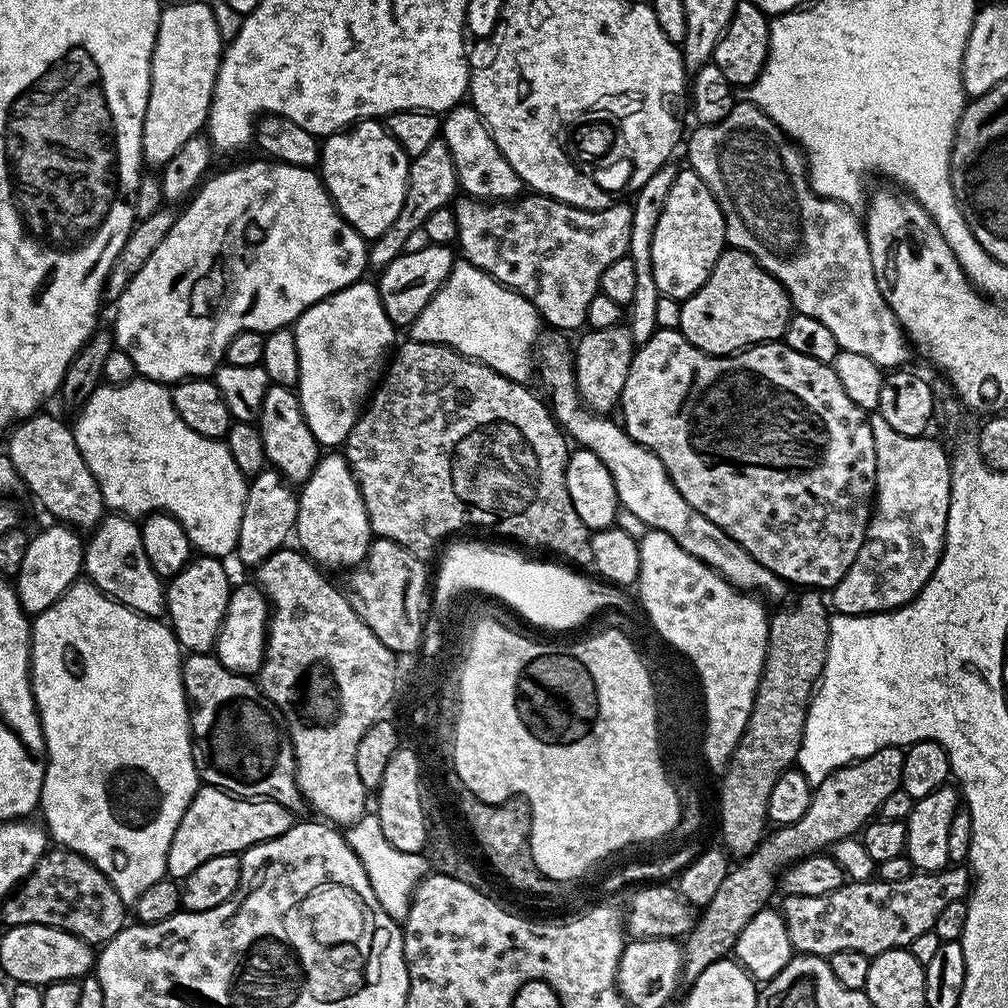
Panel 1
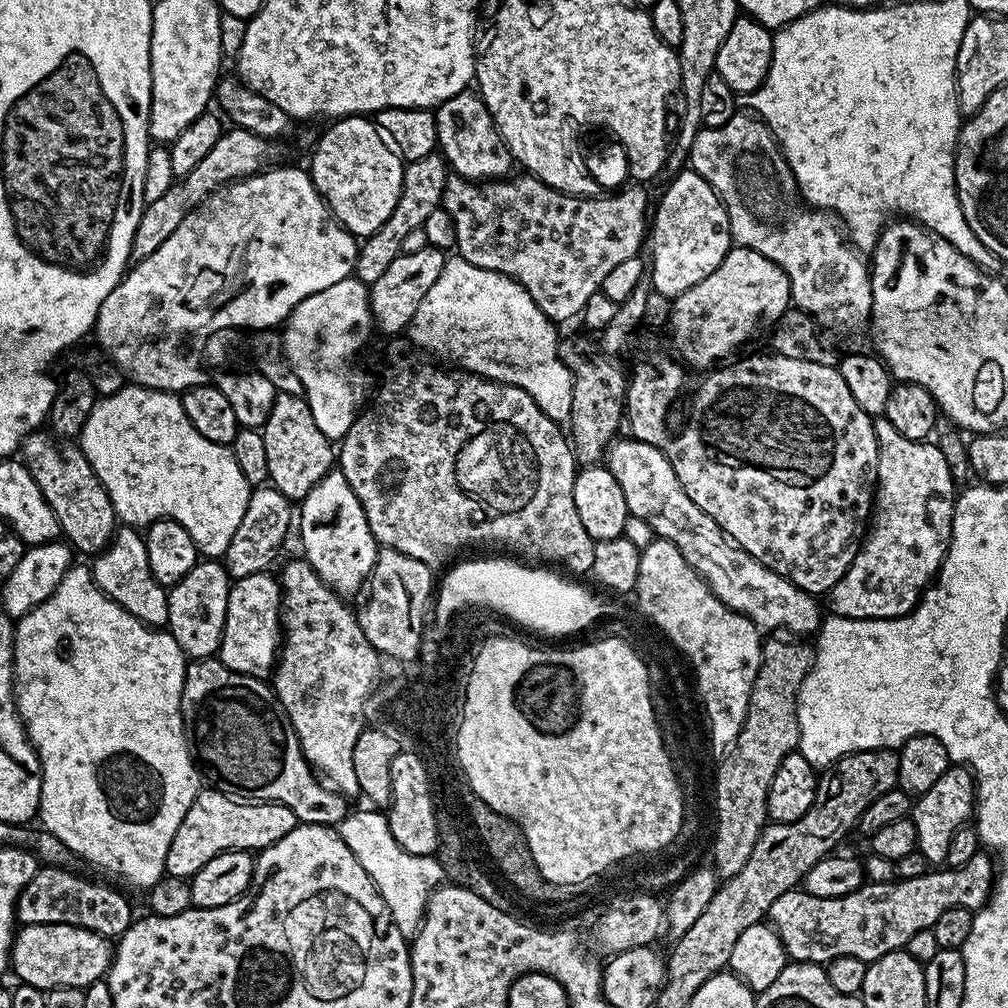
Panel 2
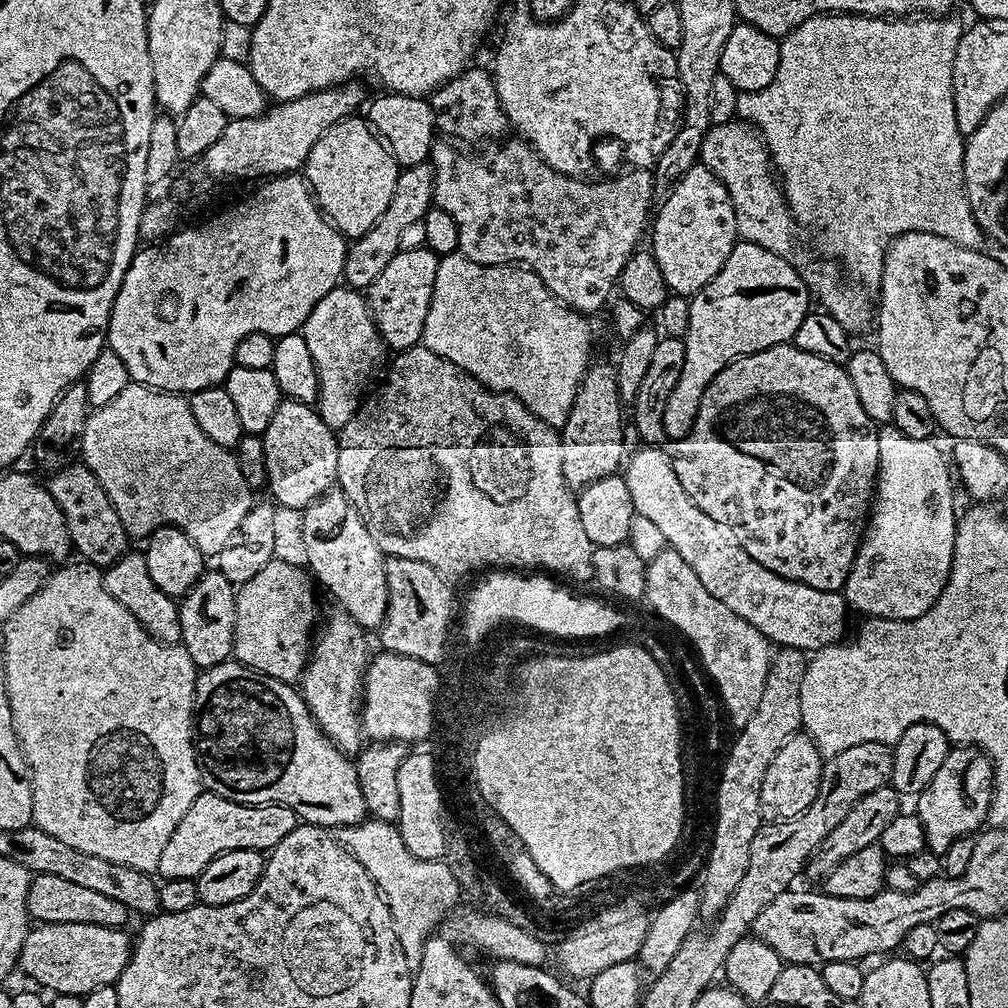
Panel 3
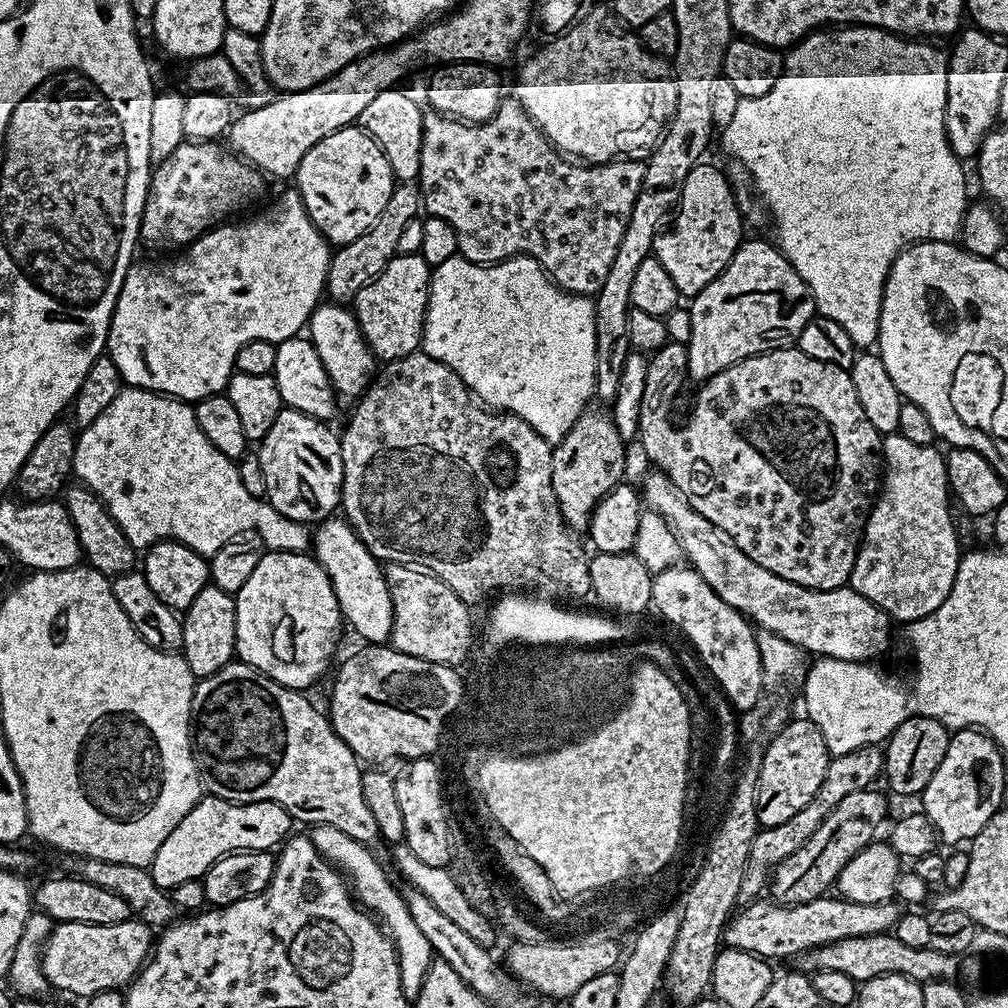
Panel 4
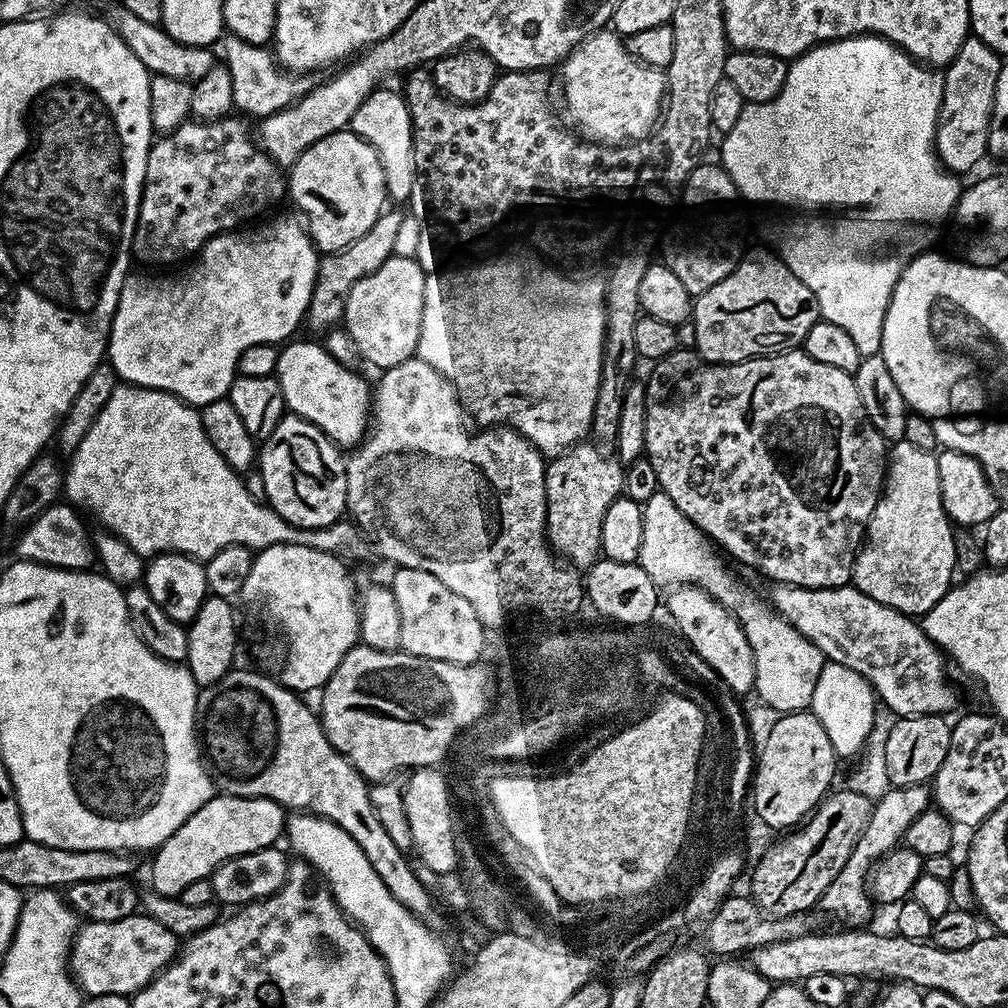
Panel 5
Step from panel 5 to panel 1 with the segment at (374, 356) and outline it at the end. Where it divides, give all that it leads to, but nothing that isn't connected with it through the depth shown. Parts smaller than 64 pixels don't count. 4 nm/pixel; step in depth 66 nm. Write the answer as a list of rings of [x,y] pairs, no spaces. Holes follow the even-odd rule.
[[[428,244],[422,250],[403,252],[379,273],[378,287],[382,306],[393,324],[415,325],[419,321],[422,310],[430,302],[430,298],[434,298],[434,294],[443,286],[450,274],[454,263],[452,252],[453,249],[447,244]]]

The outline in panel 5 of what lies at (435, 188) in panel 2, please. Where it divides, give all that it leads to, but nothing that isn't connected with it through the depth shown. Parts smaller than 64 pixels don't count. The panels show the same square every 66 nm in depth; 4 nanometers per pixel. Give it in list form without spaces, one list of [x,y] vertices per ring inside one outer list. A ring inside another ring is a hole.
[[[385,210],[381,212],[378,222],[358,238],[358,242],[350,242],[337,252],[323,253],[316,262],[316,277],[314,290],[310,294],[310,302],[306,313],[306,324],[321,334],[335,329],[343,321],[346,310],[346,298],[350,298],[350,286],[358,282],[358,278],[366,278],[366,274],[374,274],[382,262],[393,256],[394,242],[398,239],[398,229],[402,226],[405,213],[400,210]]]

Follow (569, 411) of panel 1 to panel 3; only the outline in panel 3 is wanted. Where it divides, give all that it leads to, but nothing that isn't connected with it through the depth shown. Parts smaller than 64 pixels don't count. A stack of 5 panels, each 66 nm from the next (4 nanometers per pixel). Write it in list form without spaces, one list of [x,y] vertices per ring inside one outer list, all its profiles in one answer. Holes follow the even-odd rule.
[[[644,446],[640,452],[627,457],[622,475],[630,490],[635,515],[650,518],[650,522],[654,522],[654,526],[662,530],[665,545],[671,551],[677,552],[686,562],[686,566],[690,566],[690,570],[698,574],[698,582],[702,582],[702,586],[706,586],[706,590],[710,590],[710,594],[714,594],[714,598],[718,598],[722,606],[730,606],[734,614],[750,622],[750,626],[759,630],[773,645],[798,648],[812,654],[828,644],[843,641],[844,631],[848,628],[848,613],[850,613],[850,607],[843,595],[840,592],[814,590],[814,586],[787,580],[766,570],[762,562],[754,562],[754,558],[750,558],[750,554],[742,550],[742,546],[737,544],[732,532],[726,526],[714,522],[710,514],[694,506],[686,490],[682,490],[682,482],[678,482],[678,474],[674,470],[669,453],[665,449],[663,452],[662,449],[663,447],[660,446]]]

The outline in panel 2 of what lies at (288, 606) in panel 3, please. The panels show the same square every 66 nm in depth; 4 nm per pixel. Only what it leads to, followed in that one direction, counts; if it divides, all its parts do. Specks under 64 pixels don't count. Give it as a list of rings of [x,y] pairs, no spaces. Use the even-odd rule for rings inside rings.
[[[259,572],[235,581],[230,590],[224,638],[218,653],[220,663],[238,674],[264,678],[275,669],[281,648],[282,593],[279,579],[268,572]]]

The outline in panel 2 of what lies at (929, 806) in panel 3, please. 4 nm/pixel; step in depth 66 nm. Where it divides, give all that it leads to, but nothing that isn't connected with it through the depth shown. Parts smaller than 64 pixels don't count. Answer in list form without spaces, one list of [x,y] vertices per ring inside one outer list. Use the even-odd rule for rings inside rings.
[[[950,766],[926,794],[922,794],[913,803],[910,818],[916,831],[916,851],[928,860],[929,865],[944,864],[946,850],[950,850],[950,838],[954,838],[954,830],[958,826],[969,823],[973,819],[976,806],[976,781],[971,772],[963,766]]]

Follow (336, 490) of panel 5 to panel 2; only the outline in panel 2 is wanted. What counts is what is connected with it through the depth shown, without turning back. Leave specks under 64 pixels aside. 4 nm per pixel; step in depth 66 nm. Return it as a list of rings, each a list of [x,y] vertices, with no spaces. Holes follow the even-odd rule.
[[[280,392],[277,395],[274,406],[270,410],[270,418],[263,426],[262,433],[266,444],[266,461],[269,467],[268,479],[271,487],[276,488],[284,495],[284,499],[289,502],[302,502],[306,498],[306,494],[310,494],[310,490],[314,490],[314,486],[318,486],[318,482],[326,475],[327,472],[333,471],[334,468],[334,444],[333,441],[326,438],[326,434],[322,434],[322,430],[318,430],[318,426],[314,426],[314,418],[310,414],[310,406],[307,399],[303,395],[295,396],[289,392]]]

